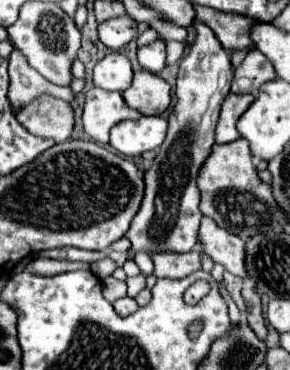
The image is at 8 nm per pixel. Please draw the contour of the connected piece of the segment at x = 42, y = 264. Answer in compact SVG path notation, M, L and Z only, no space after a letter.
M36 257L26 265L28 273L34 275L58 275L64 271L76 271L76 269L90 269L88 263L74 263L74 261L58 261L58 259L44 259Z

